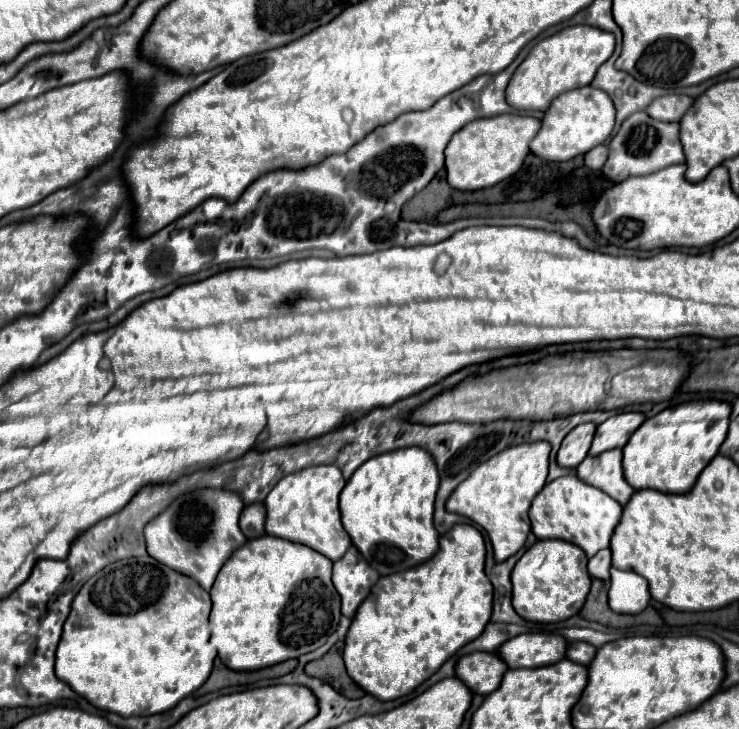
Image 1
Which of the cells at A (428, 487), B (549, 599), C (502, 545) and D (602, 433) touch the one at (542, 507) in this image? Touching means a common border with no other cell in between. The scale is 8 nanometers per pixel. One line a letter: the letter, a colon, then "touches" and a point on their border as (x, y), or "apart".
A: apart
B: touches (567, 541)
C: touches (530, 505)
D: apart

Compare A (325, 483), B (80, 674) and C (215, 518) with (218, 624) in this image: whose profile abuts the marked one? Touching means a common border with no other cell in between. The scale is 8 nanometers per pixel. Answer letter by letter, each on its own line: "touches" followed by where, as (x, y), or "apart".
A: touches (303, 545)
B: touches (209, 626)
C: touches (224, 563)

